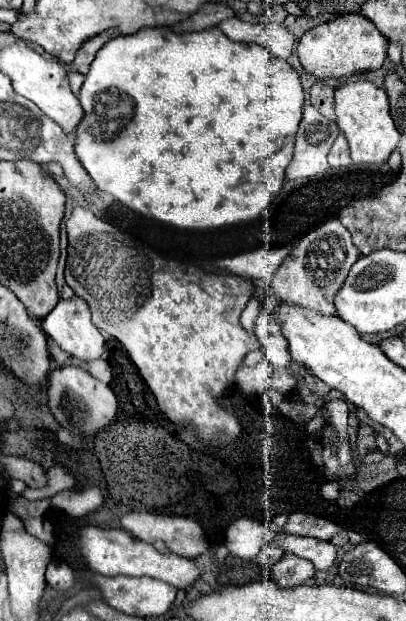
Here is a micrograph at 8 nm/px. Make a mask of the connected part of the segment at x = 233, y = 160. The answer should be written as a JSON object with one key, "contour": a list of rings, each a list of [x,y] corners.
{"contour":[[[142,28],[132,36],[116,36],[98,50],[78,98],[84,116],[74,130],[74,154],[94,180],[96,188],[106,194],[112,194],[136,214],[142,214],[146,218],[152,218],[178,230],[218,230],[258,220],[260,214],[272,202],[272,198],[278,196],[282,190],[286,168],[294,154],[294,138],[298,132],[298,124],[302,120],[302,106],[304,106],[300,76],[286,60],[274,58],[262,44],[232,42],[218,28],[188,32],[182,36],[170,32],[168,28]]]}

